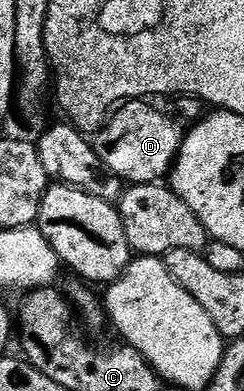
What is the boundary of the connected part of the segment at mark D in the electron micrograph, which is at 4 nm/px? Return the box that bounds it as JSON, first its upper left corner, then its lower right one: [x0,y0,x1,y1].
[94,99,186,185]

